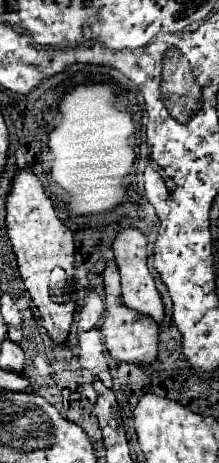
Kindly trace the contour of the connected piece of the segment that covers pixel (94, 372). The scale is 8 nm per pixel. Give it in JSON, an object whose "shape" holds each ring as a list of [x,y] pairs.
{"shape":[[[79,330],[77,338],[79,338],[77,346],[79,346],[79,364],[81,364],[83,380],[91,382],[93,388],[93,380],[99,378],[107,388],[111,388],[111,376],[103,354],[105,344],[101,340],[101,334],[97,330]]]}

